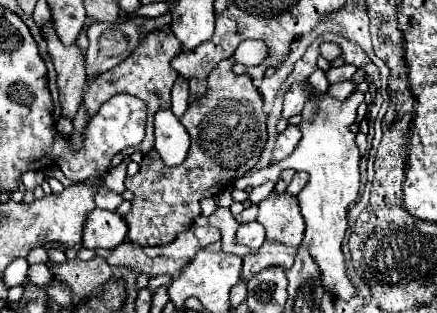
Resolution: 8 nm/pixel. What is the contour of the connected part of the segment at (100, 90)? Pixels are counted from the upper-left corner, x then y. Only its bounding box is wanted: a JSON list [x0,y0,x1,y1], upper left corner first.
[84,29,182,156]

